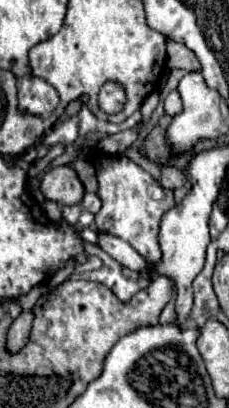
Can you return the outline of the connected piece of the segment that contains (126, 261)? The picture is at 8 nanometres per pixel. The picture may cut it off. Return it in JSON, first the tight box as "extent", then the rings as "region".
{"extent":[99,234,147,272],"region":[[[99,234],[99,248],[105,250],[111,258],[115,258],[121,266],[127,266],[129,270],[139,272],[139,270],[147,268],[147,264],[137,264],[135,262],[135,250],[127,242],[123,242],[123,240],[115,238],[115,236]]]}

